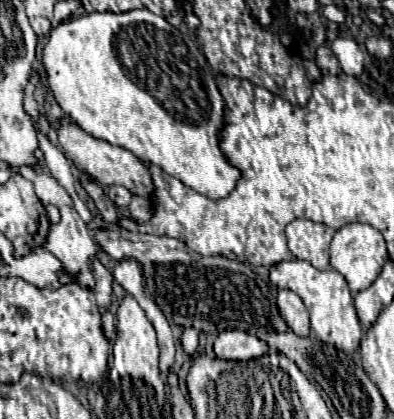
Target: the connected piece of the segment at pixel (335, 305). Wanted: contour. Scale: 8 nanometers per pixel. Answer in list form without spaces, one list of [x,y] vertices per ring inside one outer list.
[[[279,261],[269,269],[269,279],[277,289],[289,289],[301,297],[305,303],[309,315],[311,315],[311,331],[315,337],[327,345],[333,345],[335,349],[343,353],[353,353],[359,349],[359,341],[363,335],[361,323],[357,319],[357,313],[353,309],[353,297],[351,291],[345,283],[345,279],[329,269],[329,271],[319,271],[315,269],[309,261]]]

